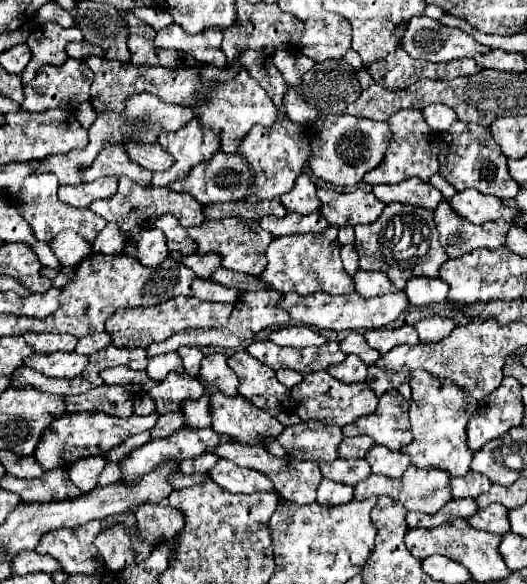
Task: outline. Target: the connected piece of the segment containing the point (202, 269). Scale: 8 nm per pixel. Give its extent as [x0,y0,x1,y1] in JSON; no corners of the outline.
[172,253,220,279]

